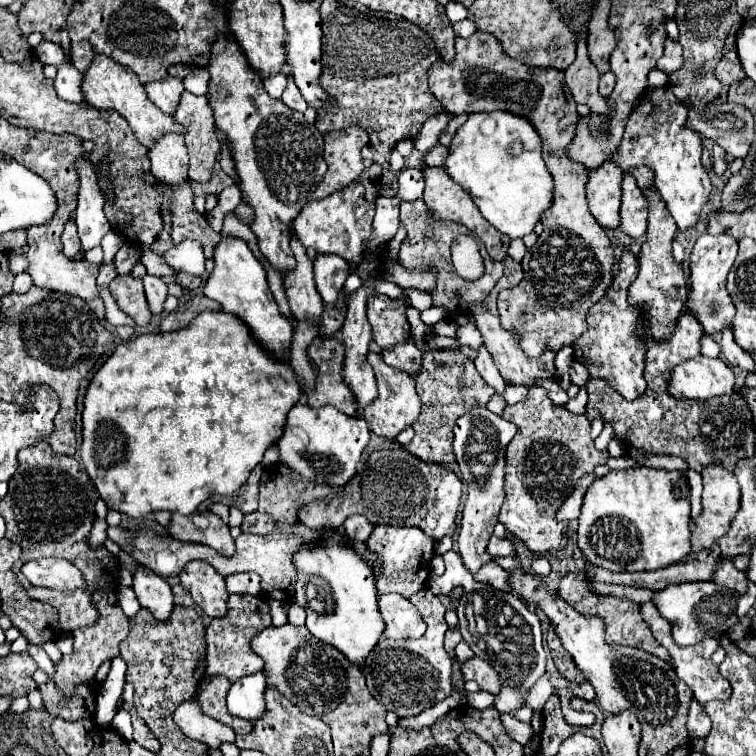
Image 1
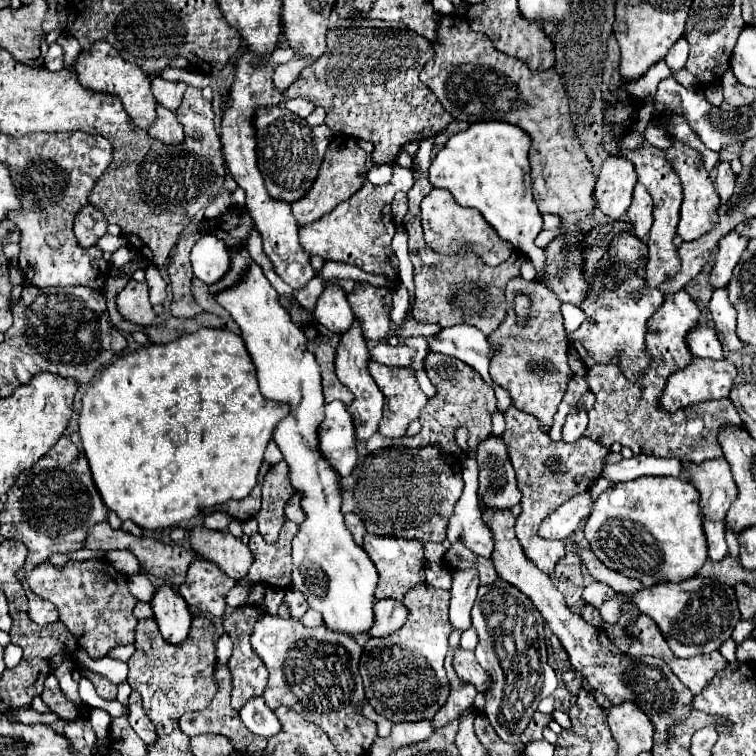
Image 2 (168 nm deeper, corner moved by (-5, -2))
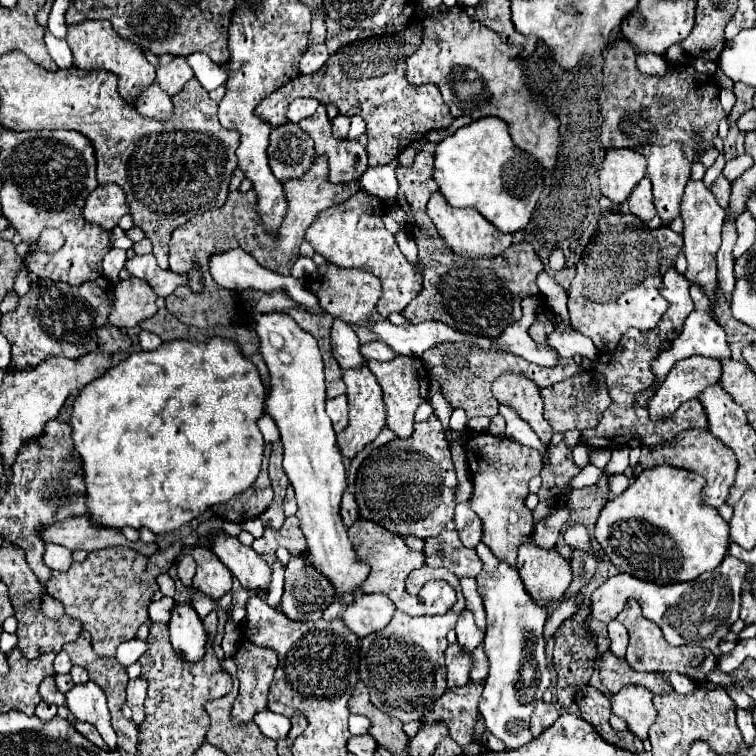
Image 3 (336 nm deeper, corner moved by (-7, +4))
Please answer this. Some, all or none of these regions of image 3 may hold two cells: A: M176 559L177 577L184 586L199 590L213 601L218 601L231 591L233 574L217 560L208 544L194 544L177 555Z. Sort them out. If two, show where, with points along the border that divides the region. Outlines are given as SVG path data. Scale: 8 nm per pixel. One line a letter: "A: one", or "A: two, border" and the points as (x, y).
A: two, border (187, 550), (196, 564), (195, 572), (191, 577), (191, 586)

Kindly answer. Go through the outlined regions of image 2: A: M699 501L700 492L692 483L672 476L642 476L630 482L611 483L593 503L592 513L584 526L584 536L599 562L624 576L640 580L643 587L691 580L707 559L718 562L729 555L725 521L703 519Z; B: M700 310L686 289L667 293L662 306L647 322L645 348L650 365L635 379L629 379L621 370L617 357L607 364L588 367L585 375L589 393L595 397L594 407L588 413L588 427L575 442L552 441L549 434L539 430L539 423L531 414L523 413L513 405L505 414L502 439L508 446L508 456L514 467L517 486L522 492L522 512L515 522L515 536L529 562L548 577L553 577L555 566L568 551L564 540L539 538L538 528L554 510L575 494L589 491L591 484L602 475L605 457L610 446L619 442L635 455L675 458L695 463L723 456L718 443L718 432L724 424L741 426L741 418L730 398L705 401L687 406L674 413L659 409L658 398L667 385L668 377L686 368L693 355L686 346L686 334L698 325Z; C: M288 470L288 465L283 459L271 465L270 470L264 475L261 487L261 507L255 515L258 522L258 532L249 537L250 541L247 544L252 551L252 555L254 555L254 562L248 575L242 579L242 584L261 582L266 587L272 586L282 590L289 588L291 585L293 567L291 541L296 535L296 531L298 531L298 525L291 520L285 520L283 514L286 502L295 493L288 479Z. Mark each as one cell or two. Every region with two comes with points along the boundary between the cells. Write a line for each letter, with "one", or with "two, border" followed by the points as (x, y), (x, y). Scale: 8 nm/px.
A: two, border (703, 519), (702, 524), (709, 558)
B: two, border (582, 437), (588, 437), (608, 449)
C: two, border (285, 520), (275, 541), (268, 542), (257, 533)

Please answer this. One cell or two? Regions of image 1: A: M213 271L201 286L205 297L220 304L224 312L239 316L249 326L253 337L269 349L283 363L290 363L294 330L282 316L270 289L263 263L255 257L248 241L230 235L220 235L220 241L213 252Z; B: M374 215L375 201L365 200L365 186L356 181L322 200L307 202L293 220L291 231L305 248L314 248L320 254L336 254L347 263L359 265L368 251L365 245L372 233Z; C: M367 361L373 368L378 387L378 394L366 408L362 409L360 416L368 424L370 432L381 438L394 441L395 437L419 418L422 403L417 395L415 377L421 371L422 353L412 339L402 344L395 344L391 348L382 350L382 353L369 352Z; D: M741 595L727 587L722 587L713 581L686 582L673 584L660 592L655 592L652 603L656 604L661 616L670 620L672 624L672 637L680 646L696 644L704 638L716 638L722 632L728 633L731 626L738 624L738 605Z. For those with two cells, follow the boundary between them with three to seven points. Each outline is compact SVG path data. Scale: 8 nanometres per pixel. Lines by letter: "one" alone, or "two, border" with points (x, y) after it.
A: one
B: one
C: two, border (382, 353), (382, 359), (389, 366), (404, 371), (413, 379)
D: one

